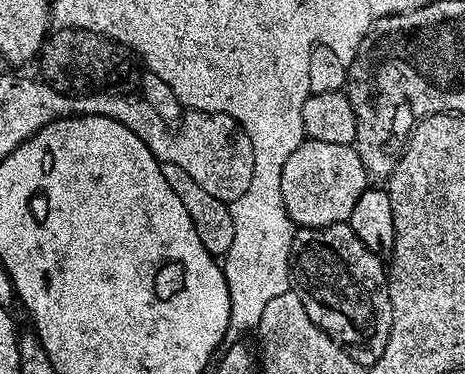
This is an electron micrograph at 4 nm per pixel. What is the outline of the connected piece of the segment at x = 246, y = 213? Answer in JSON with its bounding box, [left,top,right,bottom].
[222,143,296,332]

